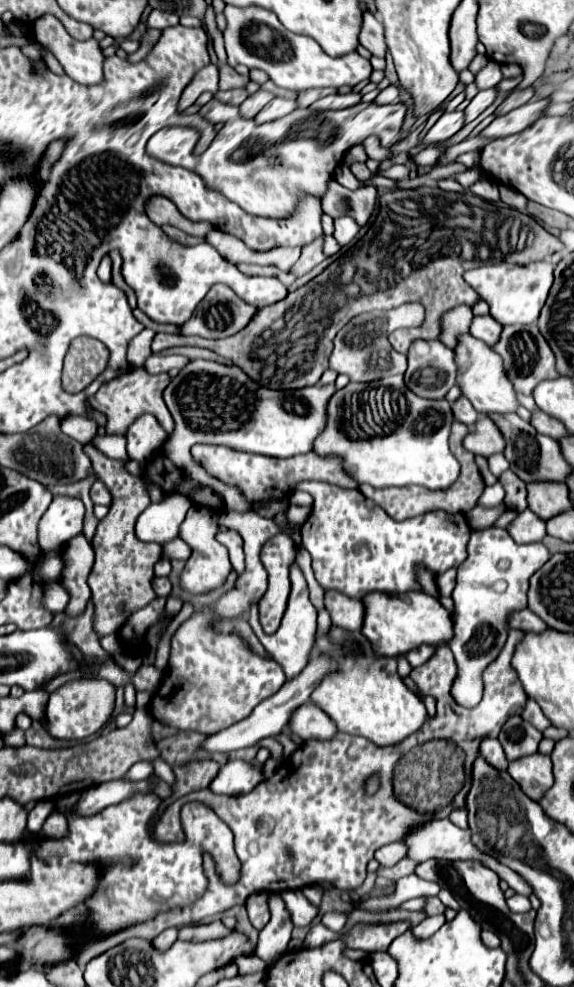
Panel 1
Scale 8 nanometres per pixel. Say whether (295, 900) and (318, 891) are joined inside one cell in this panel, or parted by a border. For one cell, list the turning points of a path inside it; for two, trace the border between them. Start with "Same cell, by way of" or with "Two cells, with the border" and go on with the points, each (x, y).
Two cells, with the border (301, 890), (302, 893), (306, 896), (306, 899), (308, 899), (308, 901), (310, 901), (310, 903), (312, 903), (312, 905), (314, 905), (318, 909)

